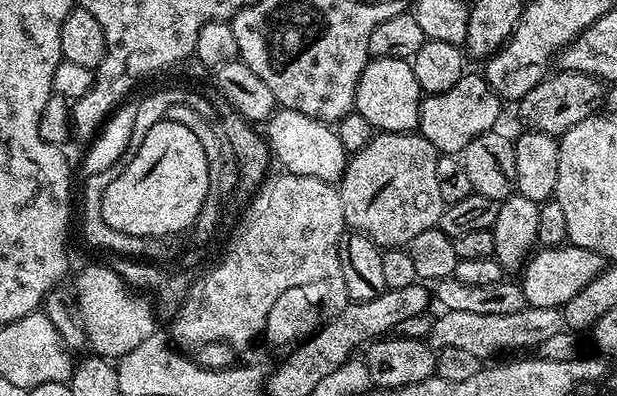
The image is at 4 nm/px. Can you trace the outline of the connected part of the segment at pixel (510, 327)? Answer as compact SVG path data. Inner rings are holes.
M527 307L517 314L468 314L465 310L440 311L435 316L435 325L429 337L436 349L457 346L470 350L480 358L499 358L504 354L519 354L522 348L538 349L539 345L549 342L556 334L561 334L567 323L562 311L557 308ZM502 352L507 352L503 353ZM491 356L491 357L487 357Z

